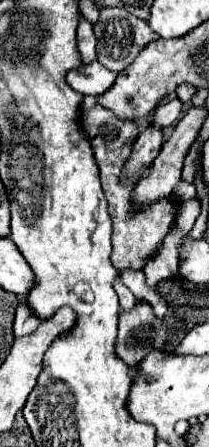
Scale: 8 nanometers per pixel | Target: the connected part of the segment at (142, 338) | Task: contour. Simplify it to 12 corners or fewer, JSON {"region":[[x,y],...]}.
{"region":[[150,303],[120,311],[118,357],[140,363],[162,349],[168,329]]}

